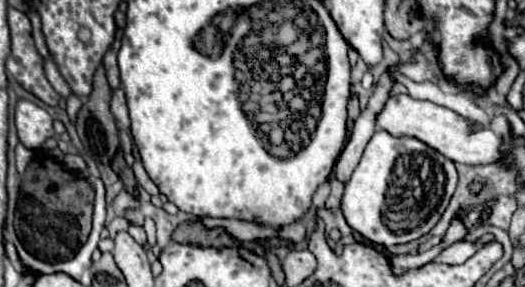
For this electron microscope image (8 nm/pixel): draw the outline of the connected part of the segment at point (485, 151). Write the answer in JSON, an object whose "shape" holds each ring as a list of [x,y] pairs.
{"shape":[[[409,95],[389,97],[375,123],[379,129],[391,133],[393,137],[415,137],[455,163],[467,163],[467,165],[493,163],[501,157],[499,151],[501,139],[489,127],[473,123],[447,107],[435,105],[431,101],[417,101]]]}

